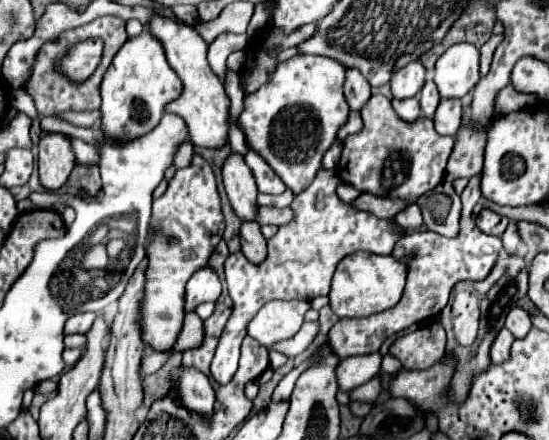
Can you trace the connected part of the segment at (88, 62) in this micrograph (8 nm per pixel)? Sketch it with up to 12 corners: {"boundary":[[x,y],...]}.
{"boundary":[[99,38],[77,44],[61,60],[61,72],[83,82],[101,60]]}

